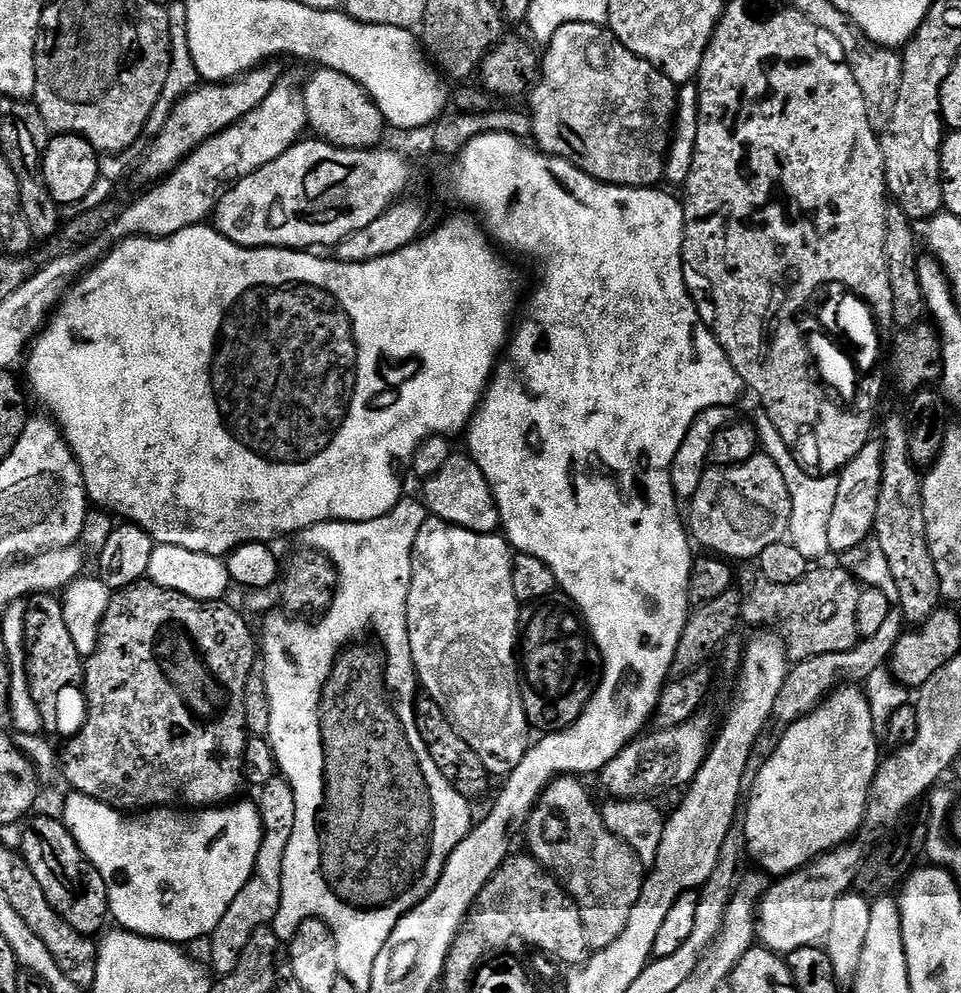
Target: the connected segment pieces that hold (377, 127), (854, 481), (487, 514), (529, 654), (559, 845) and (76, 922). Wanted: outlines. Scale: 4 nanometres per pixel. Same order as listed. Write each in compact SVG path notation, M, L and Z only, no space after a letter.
M317 67L315 69L316 73L313 74L312 77L309 78L308 81L303 81L302 91L304 94L304 109L306 110L306 118L308 119L308 128L311 129L319 139L330 143L335 144L337 148L375 148L377 145L381 143L380 140L384 136L384 130L386 131L386 121L384 116L379 112L378 106L374 103L371 97L364 91L362 87L359 86L355 81L349 78L346 74L342 74L341 72L335 72L334 70L330 70L329 68Z
M865 443L862 451L839 473L838 494L834 498L834 510L830 514L829 529L826 530L828 547L833 553L843 554L852 549L859 549L864 544L863 540L873 535L883 456L884 450L879 443Z
M449 455L448 460L427 477L423 484L422 503L435 519L445 520L448 524L475 532L495 533L500 528L500 515L492 498L492 491L482 470L478 470L471 456Z
M553 594L521 607L518 656L522 661L520 693L529 725L540 734L569 728L591 702L602 675L596 641L569 596Z
M557 776L528 819L527 851L567 890L582 914L589 949L610 946L630 918L642 883L642 865L630 846L606 826L603 811L575 776Z
M52 816L31 817L32 825L24 832L24 848L22 855L28 869L38 878L38 886L42 886L42 894L46 894L46 902L54 906L54 910L78 934L89 938L95 937L96 931L109 919L108 895L106 882L102 882L102 874L82 854L78 842L70 834L63 819Z

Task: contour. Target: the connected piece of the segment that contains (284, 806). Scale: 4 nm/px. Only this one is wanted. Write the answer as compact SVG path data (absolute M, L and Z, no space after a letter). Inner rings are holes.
M277 778L266 782L264 787L259 789L258 807L264 837L258 850L256 868L252 871L252 877L238 898L230 902L226 914L222 914L222 922L214 929L210 937L213 958L210 968L217 977L230 974L234 966L238 966L238 958L242 954L242 946L250 942L250 934L254 930L271 925L272 920L278 914L278 906L282 898L282 862L286 858L286 846L290 846L290 834L294 834L294 794L292 787L287 780ZM216 971L216 972L215 972Z

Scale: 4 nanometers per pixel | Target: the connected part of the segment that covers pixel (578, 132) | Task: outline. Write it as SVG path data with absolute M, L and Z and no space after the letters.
M567 24L554 34L542 52L542 63L540 65L540 78L536 81L531 93L534 144L539 151L547 152L550 156L557 156L590 174L596 180L604 184L617 184L623 188L650 188L659 185L659 180L664 176L664 155L668 152L668 131L672 128L672 115L676 112L677 85L672 83L653 66L649 60L643 60L633 54L629 48L622 46L622 42L612 35L607 27L598 24Z

